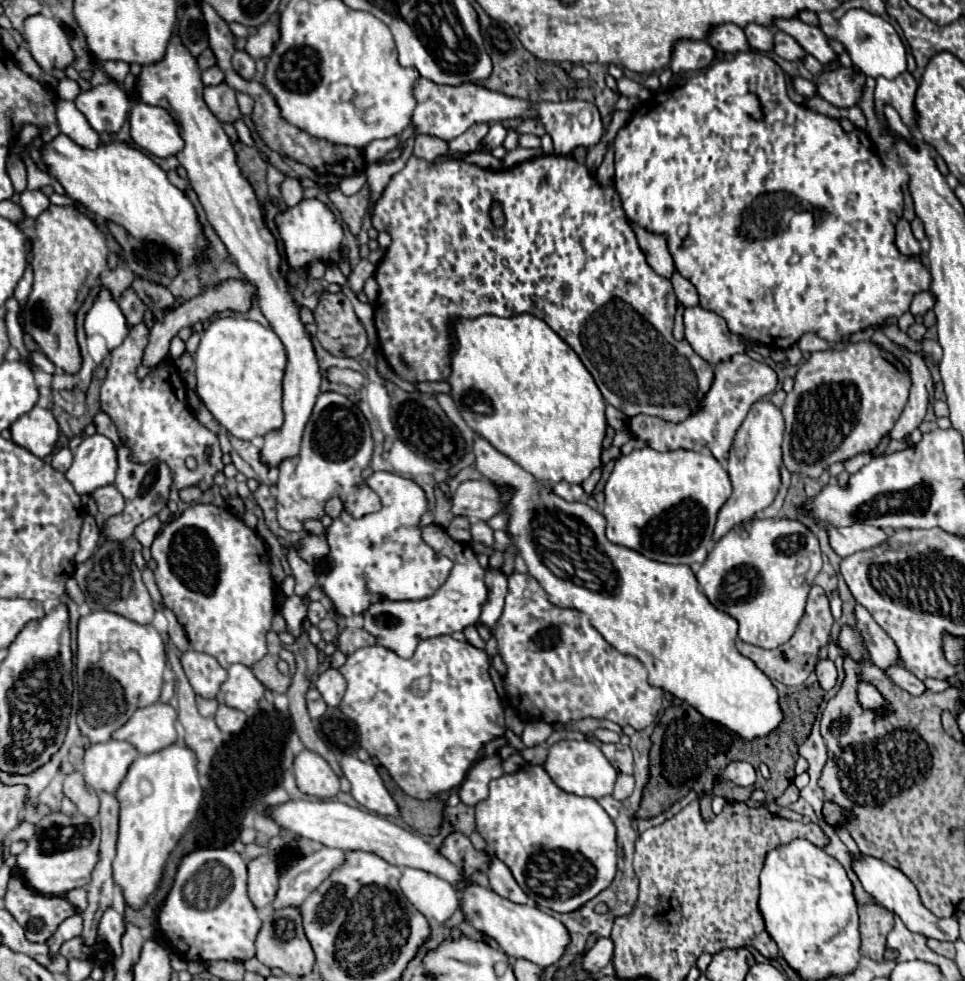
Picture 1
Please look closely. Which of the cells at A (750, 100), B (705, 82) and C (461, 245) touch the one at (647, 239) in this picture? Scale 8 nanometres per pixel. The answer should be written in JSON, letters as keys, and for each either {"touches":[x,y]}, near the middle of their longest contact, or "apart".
{"A":"apart","B":{"touches":[656,234]},"C":{"touches":[644,253]}}

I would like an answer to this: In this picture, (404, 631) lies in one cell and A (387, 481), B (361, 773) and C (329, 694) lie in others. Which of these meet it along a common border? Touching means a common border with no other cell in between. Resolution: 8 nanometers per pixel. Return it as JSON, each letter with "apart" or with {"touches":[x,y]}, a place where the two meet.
{"A":{"touches":[428,595]},"B":"apart","C":"apart"}

